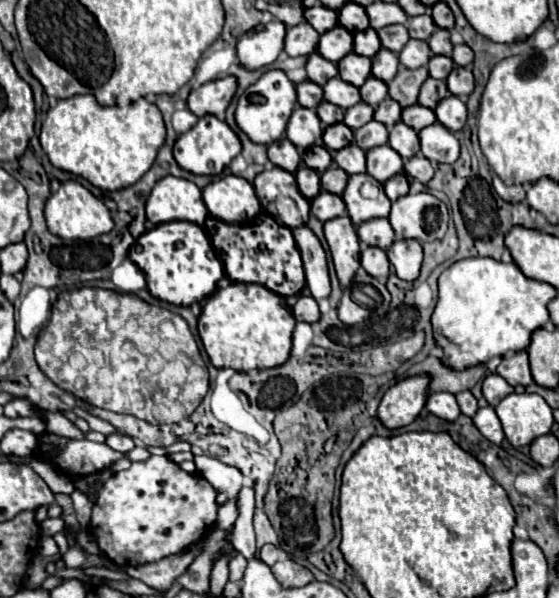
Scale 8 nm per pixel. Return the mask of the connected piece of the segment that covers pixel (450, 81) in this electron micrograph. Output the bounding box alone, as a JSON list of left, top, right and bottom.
[446,66,474,96]

